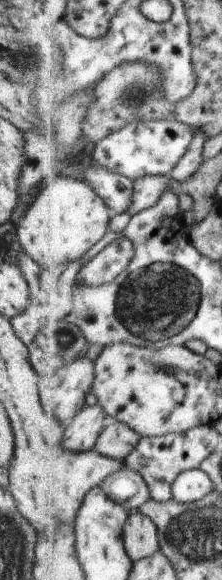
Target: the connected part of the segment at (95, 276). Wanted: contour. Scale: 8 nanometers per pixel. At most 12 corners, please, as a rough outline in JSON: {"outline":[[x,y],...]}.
{"outline":[[127,239],[113,241],[84,266],[82,286],[109,286],[134,257]]}

